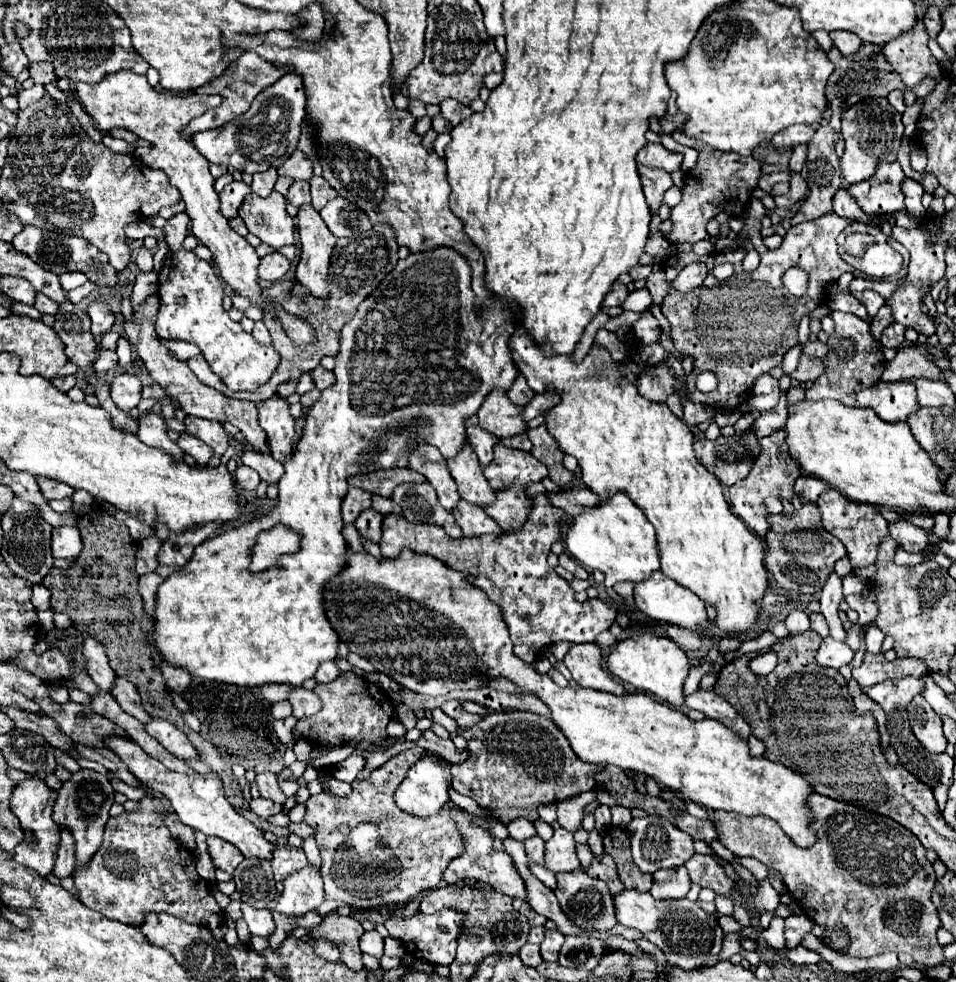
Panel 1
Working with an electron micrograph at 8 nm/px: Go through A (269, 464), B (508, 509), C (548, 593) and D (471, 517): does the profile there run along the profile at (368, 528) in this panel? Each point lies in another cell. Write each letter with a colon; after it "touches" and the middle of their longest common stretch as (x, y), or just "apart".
A: apart
B: apart
C: touches (381, 528)
D: apart

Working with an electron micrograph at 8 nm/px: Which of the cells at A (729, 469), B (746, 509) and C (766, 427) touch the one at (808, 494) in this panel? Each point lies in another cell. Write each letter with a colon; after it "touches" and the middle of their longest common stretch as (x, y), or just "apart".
A: apart
B: touches (794, 483)
C: apart

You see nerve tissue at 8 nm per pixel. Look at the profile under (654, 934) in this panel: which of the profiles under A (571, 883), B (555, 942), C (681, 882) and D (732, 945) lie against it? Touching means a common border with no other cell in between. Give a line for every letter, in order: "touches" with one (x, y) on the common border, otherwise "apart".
A: touches (614, 908)
B: apart
C: touches (665, 898)
D: touches (721, 943)

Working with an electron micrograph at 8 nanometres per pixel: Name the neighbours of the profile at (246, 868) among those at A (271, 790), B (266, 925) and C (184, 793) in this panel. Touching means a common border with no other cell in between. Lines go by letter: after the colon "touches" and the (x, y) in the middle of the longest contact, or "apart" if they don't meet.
A: apart
B: touches (253, 905)
C: touches (258, 859)

